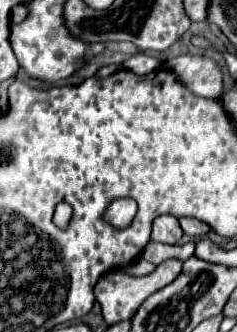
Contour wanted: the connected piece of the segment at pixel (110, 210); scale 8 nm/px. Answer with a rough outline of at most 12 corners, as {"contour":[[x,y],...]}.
{"contour":[[129,197],[116,199],[103,219],[117,229],[131,224],[137,203]]}

